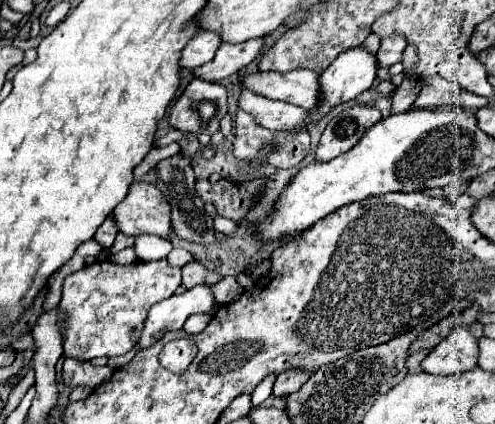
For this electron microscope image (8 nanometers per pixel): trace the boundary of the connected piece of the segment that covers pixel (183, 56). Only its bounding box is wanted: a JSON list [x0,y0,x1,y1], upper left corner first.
[180,32,220,68]

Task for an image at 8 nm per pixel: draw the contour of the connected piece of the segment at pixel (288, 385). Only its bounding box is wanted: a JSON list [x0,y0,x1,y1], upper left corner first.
[274,368,312,396]

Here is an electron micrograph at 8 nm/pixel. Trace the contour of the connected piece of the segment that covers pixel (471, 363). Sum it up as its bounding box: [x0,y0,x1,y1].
[422,328,478,374]

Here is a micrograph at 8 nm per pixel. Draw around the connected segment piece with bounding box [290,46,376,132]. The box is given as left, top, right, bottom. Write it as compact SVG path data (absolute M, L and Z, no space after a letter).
M356 46L356 48L350 48L342 54L338 54L338 58L318 78L318 82L320 82L320 102L316 104L316 108L308 110L308 118L304 120L302 128L292 128L290 132L302 132L302 130L308 130L310 126L318 124L332 108L336 108L338 104L344 104L348 100L354 100L358 94L368 90L372 86L374 78L376 78L376 58L372 54L368 54L364 50L364 46Z

